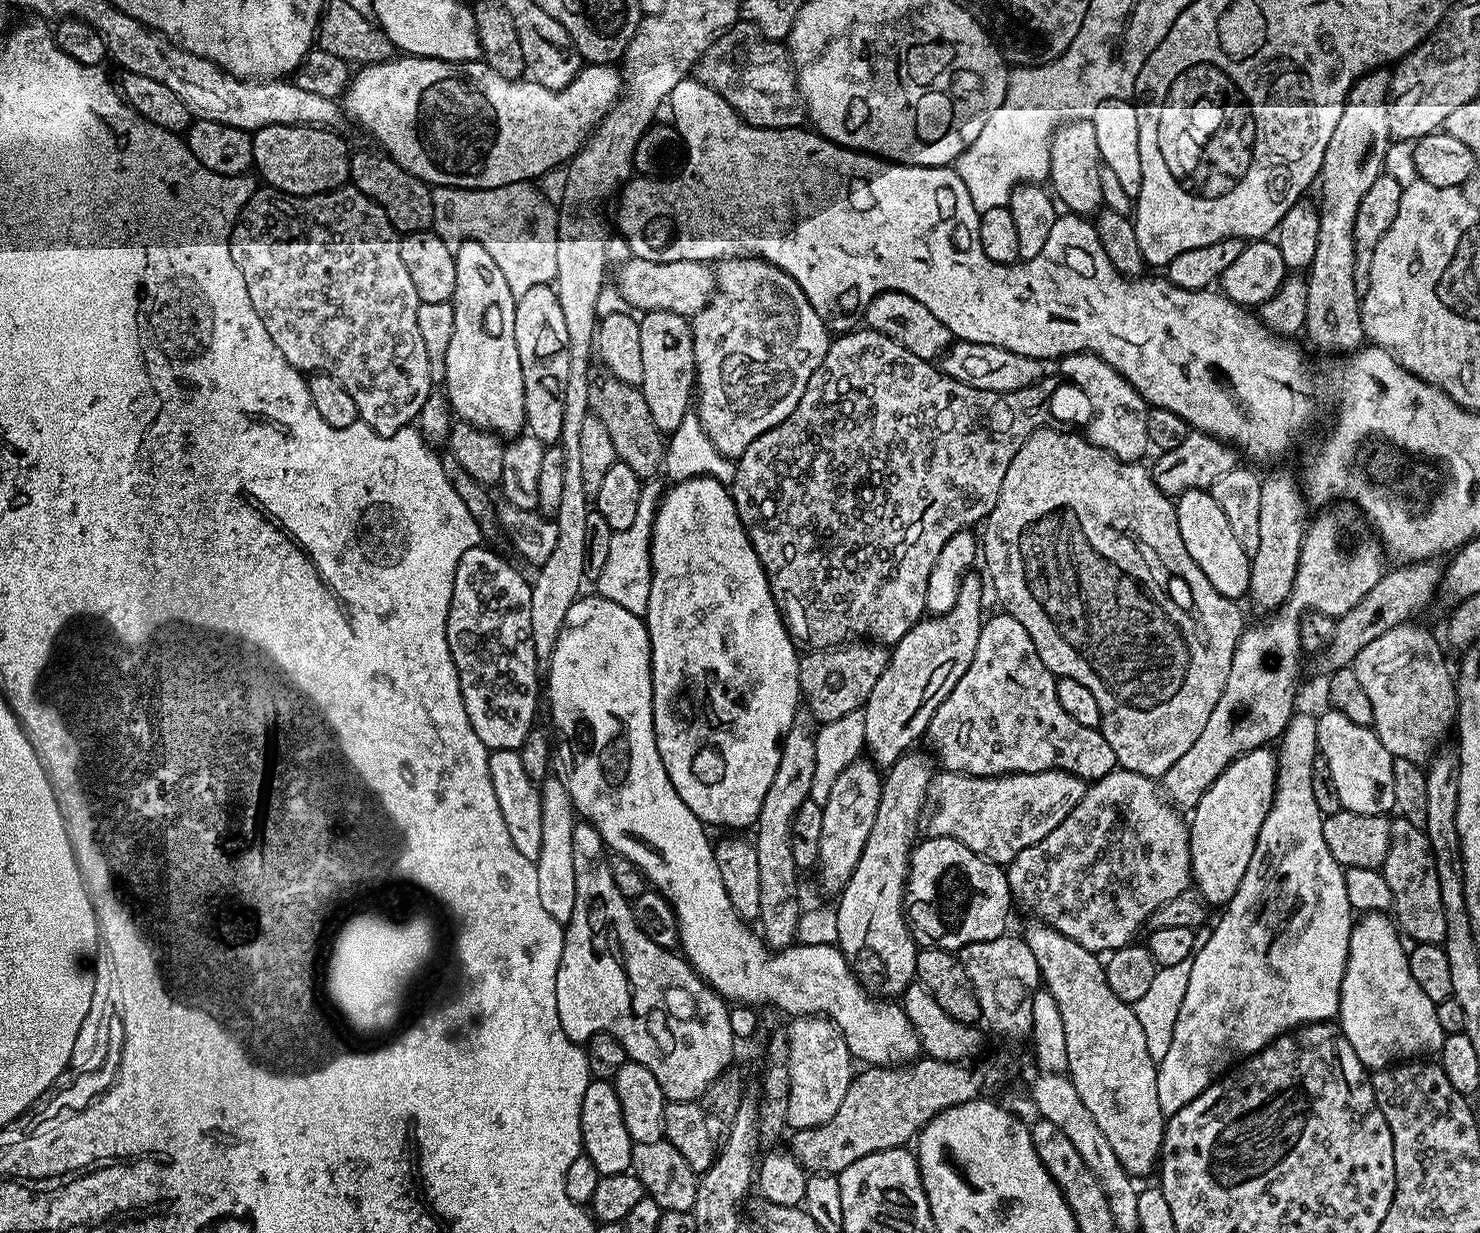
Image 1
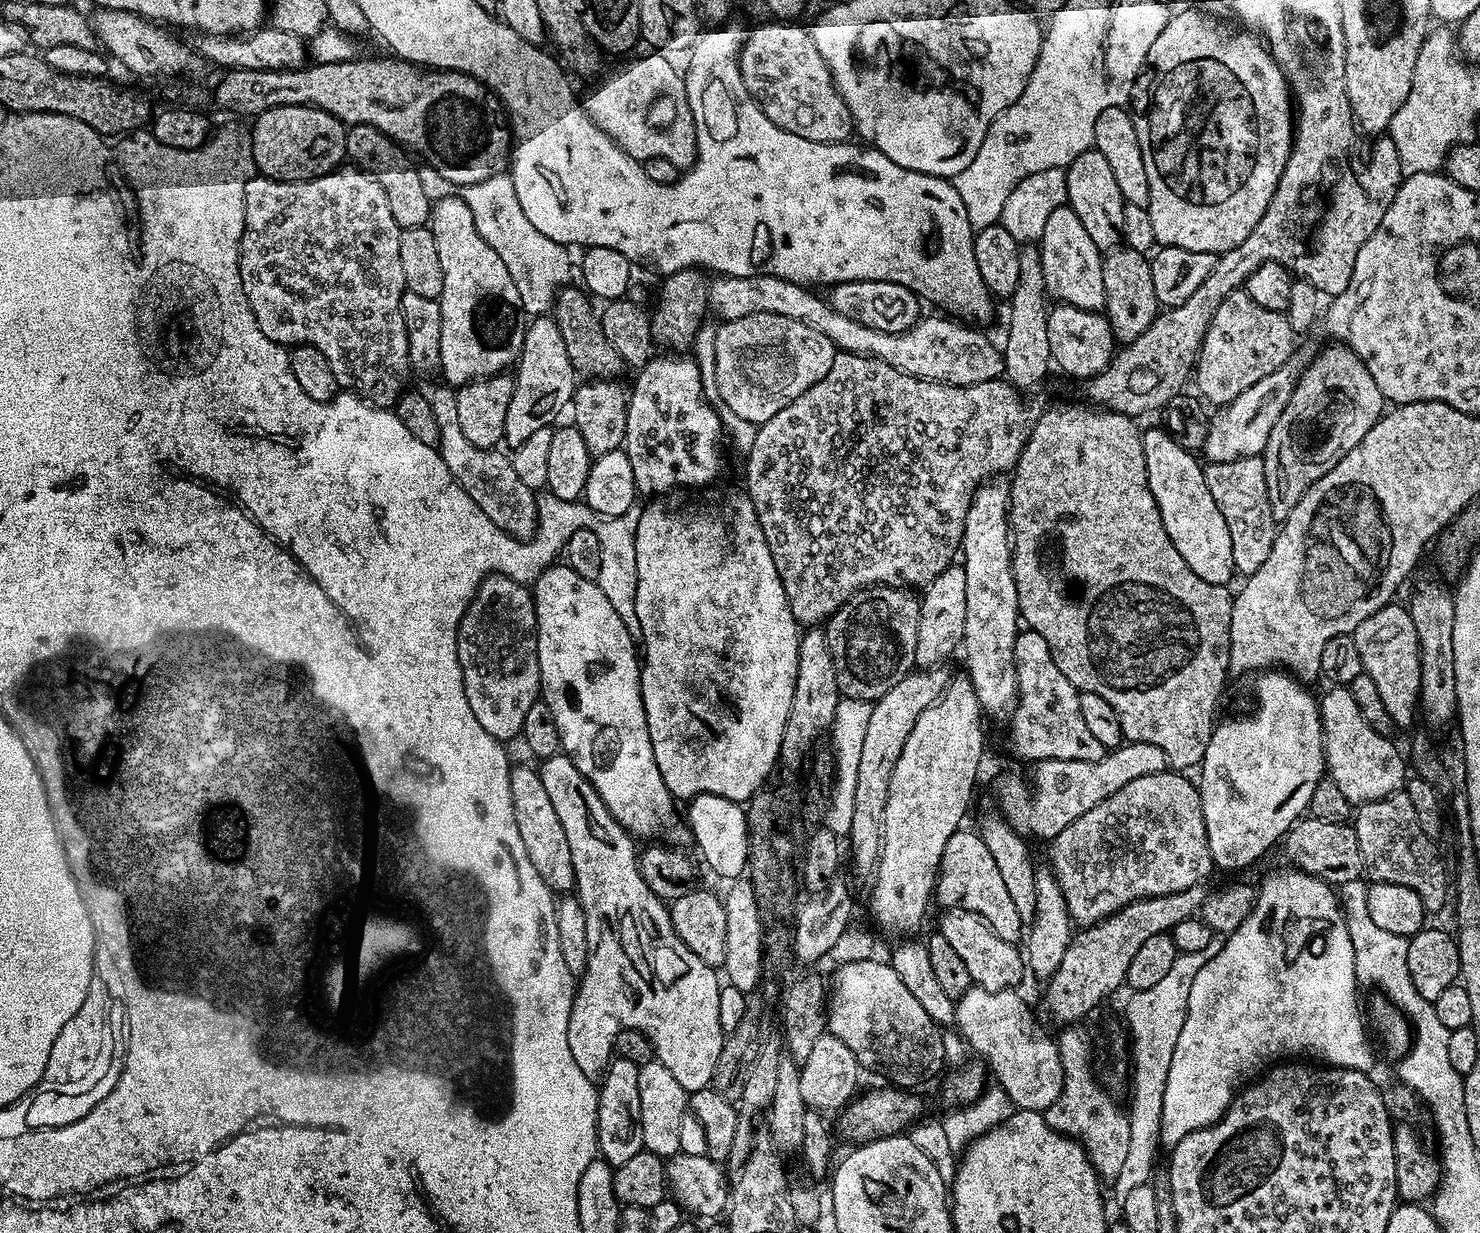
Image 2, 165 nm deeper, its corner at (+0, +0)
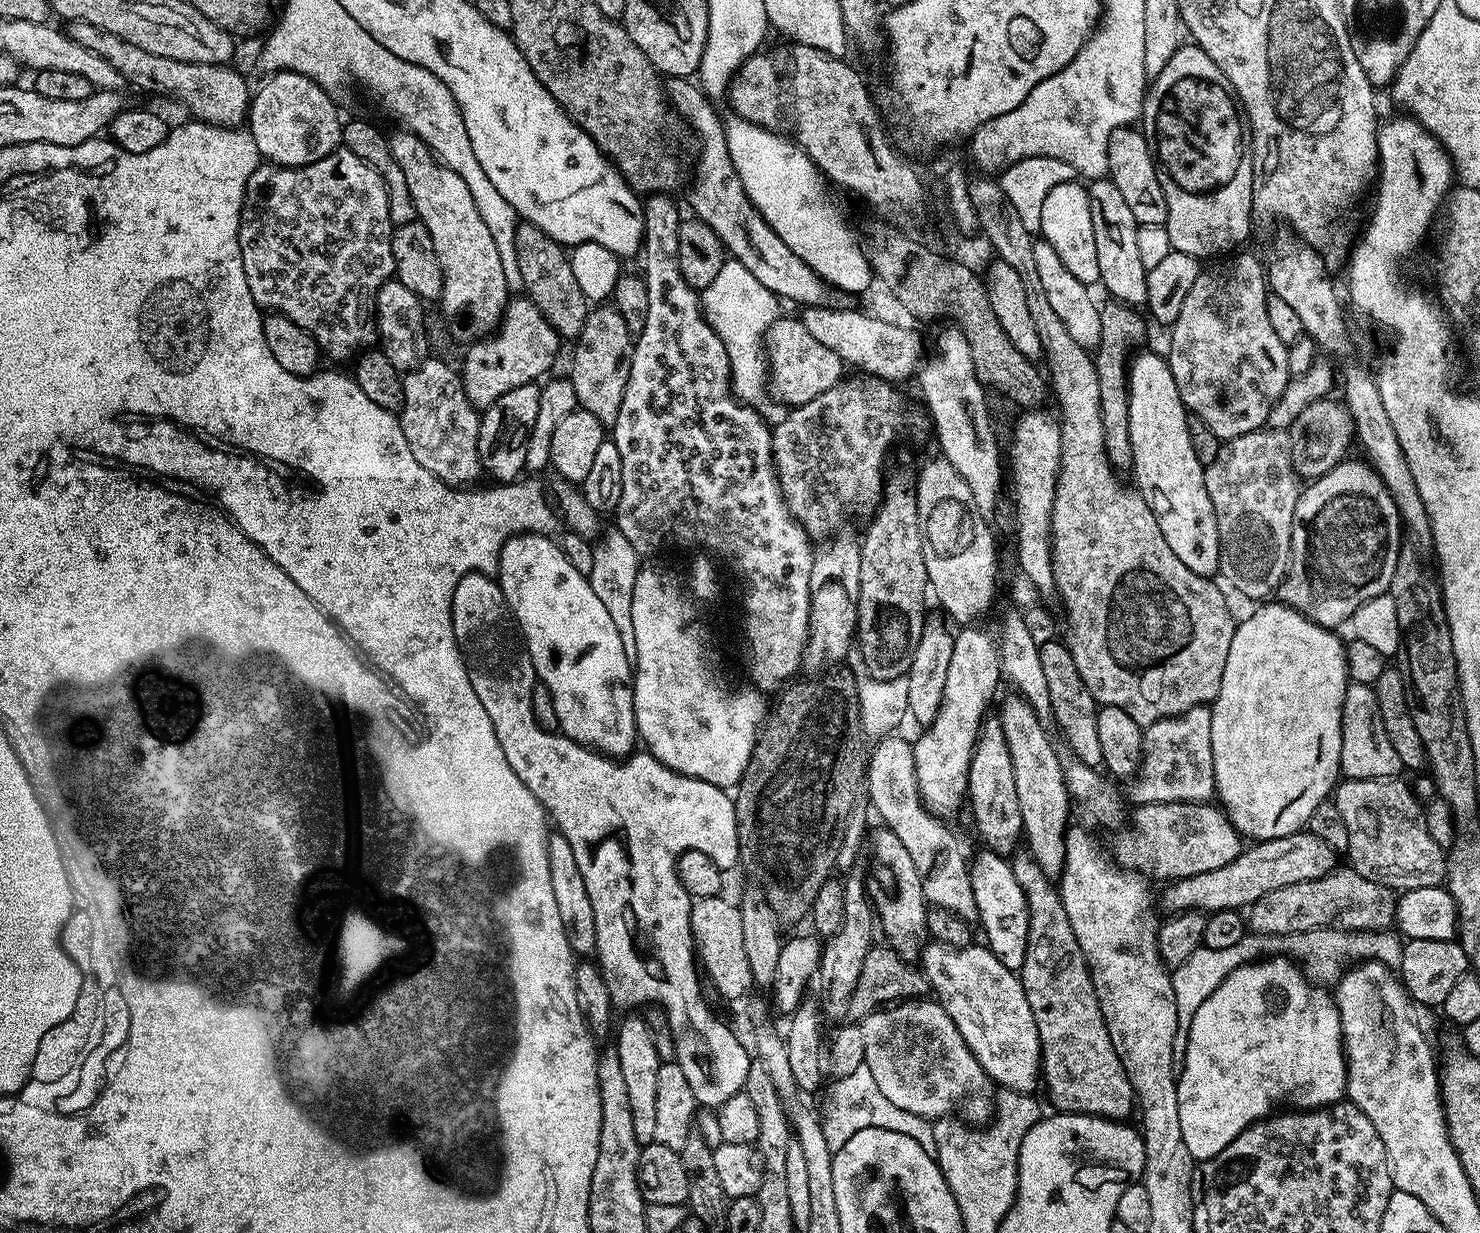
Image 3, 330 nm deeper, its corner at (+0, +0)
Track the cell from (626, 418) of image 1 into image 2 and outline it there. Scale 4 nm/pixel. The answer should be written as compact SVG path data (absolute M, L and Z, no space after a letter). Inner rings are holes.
M572 287L561 288L554 305L554 319L558 330L562 330L562 342L566 342L566 354L570 354L572 369L581 377L593 380L620 378L620 375L626 372L626 365L610 344L610 339L606 338L606 333L600 325L601 313L593 297L589 296L583 287Z

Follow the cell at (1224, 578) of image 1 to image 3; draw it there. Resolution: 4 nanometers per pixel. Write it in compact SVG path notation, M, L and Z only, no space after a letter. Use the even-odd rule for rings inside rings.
M1152 352L1134 356L1128 368L1128 437L1132 447L1130 472L1136 475L1134 487L1142 494L1146 506L1150 506L1158 526L1162 526L1162 535L1170 550L1174 550L1174 554L1178 554L1178 558L1182 558L1182 562L1194 570L1194 574L1215 577L1220 570L1218 524L1210 494L1206 494L1205 465L1198 462L1198 454L1194 454L1194 446L1190 446L1190 413L1178 394L1178 386L1174 382L1174 374L1170 374L1167 359L1163 355L1155 356Z

